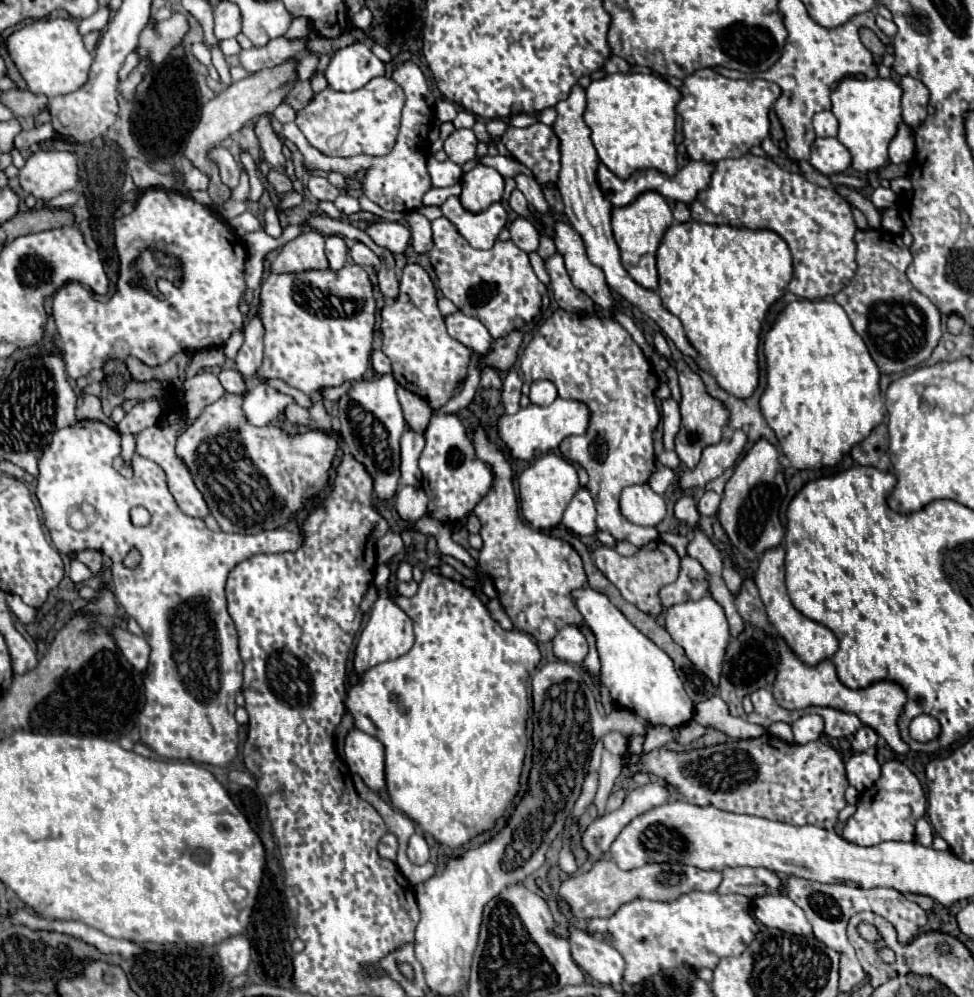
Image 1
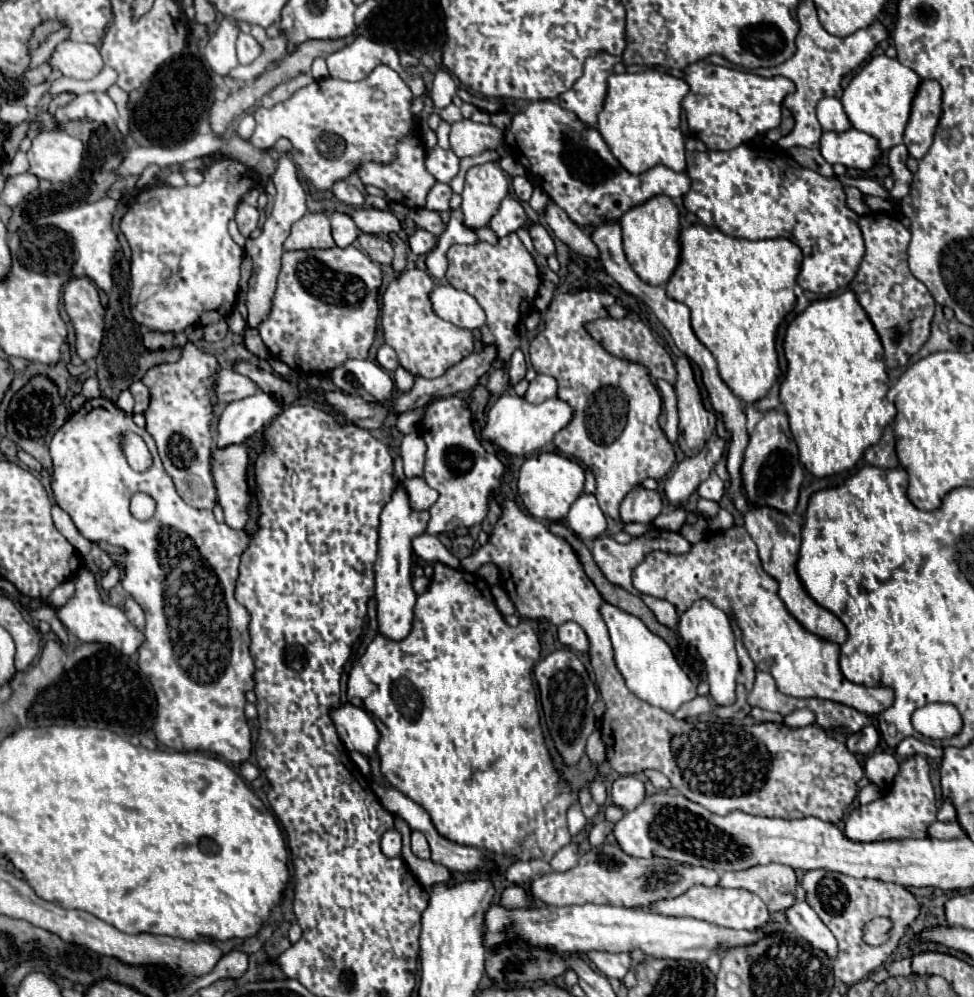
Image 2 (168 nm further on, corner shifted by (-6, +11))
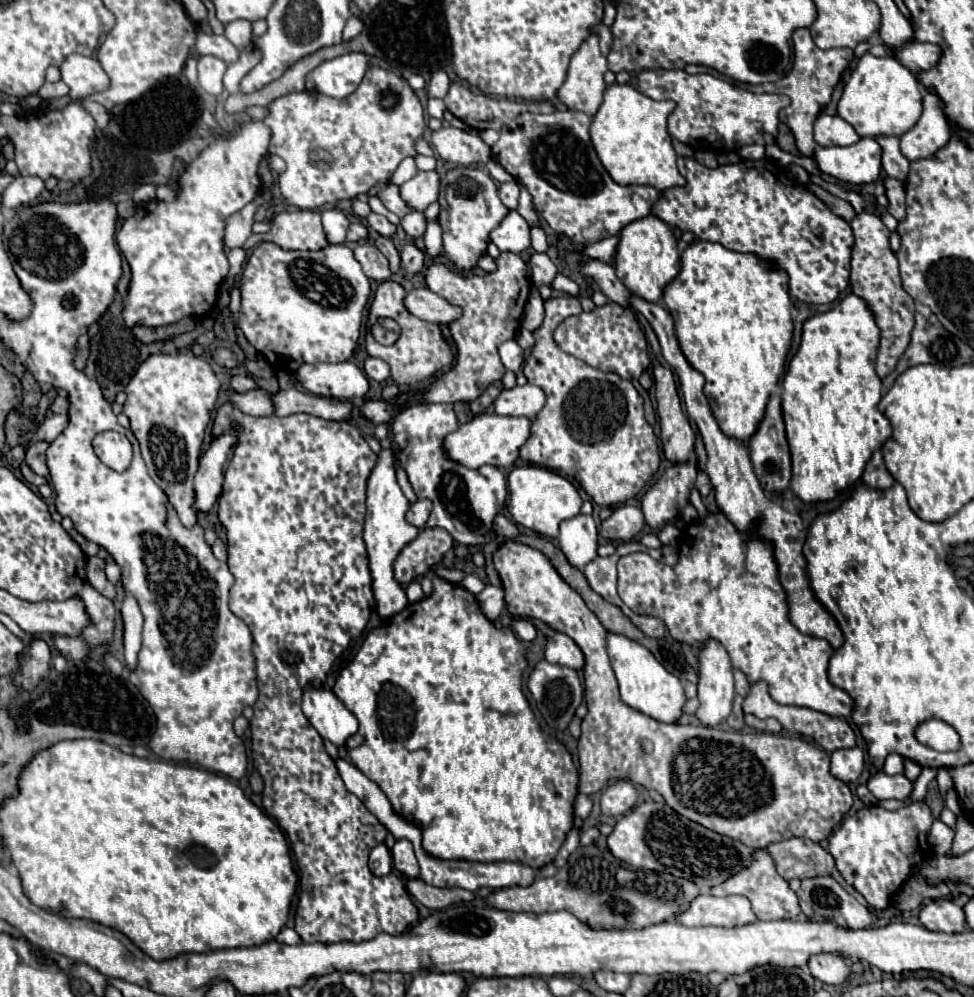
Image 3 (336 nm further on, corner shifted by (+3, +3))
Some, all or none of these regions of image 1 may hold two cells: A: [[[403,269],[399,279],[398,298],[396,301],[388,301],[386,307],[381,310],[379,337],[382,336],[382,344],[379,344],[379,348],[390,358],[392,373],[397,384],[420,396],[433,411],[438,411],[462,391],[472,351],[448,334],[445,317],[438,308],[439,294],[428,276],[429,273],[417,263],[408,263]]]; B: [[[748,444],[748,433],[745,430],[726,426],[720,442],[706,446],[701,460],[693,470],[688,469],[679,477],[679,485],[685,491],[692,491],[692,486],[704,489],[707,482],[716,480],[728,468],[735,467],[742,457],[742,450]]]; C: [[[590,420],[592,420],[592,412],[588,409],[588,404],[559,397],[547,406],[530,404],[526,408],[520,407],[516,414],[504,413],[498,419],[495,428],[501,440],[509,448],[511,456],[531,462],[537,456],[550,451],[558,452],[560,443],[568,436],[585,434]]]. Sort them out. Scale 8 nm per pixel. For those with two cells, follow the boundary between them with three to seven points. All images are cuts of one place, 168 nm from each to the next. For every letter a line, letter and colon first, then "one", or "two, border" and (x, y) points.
A: one
B: one
C: one

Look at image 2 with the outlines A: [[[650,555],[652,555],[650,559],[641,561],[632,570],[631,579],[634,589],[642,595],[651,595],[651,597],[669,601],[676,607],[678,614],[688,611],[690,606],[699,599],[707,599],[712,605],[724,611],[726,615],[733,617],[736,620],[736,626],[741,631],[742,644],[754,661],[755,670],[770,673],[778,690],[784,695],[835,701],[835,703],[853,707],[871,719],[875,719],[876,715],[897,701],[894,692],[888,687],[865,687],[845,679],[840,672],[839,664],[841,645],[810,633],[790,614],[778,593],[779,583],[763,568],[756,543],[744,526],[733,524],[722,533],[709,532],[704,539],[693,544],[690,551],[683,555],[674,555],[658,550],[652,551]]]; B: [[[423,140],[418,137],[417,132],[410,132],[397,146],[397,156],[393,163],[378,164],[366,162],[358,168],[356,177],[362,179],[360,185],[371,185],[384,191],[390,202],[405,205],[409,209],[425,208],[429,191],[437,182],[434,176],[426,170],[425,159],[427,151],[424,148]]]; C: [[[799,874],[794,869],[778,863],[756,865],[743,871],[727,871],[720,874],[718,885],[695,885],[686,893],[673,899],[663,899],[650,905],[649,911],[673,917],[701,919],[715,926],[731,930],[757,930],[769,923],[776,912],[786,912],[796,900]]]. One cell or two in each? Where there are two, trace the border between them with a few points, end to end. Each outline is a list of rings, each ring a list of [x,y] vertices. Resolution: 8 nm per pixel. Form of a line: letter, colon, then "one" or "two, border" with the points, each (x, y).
A: one
B: one
C: two, border (718, 885), (750, 890), (761, 900), (772, 916)

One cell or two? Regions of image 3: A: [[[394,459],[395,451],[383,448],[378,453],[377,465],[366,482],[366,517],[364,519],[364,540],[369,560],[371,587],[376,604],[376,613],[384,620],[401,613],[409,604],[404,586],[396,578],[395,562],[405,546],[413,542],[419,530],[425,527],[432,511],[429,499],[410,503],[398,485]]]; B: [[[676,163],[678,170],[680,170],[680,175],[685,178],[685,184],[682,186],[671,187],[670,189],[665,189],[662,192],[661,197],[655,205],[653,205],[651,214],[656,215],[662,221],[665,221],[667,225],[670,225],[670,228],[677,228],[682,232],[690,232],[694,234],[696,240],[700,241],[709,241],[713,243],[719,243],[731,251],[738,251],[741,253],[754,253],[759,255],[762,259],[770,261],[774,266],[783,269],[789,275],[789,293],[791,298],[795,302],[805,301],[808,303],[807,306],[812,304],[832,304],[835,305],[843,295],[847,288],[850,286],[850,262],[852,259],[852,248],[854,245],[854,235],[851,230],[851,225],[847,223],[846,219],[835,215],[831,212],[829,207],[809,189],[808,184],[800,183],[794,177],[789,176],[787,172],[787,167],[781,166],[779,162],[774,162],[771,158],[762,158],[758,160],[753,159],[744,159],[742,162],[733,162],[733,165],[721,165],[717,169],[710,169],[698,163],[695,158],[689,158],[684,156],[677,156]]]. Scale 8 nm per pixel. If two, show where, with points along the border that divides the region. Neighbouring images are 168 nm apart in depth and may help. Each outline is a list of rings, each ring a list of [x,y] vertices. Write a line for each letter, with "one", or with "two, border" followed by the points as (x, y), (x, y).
A: two, border (410, 503), (405, 511), (405, 518), (419, 529)
B: one

